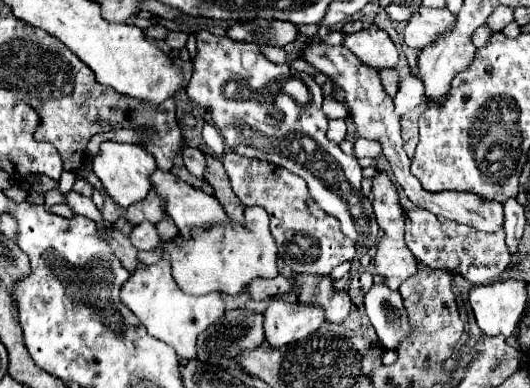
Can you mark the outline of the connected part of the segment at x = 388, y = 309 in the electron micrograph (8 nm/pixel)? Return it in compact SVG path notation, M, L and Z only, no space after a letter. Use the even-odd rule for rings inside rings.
M375 283L365 295L365 311L385 349L395 349L399 339L409 333L407 311L403 309L399 291L391 291L383 283Z

